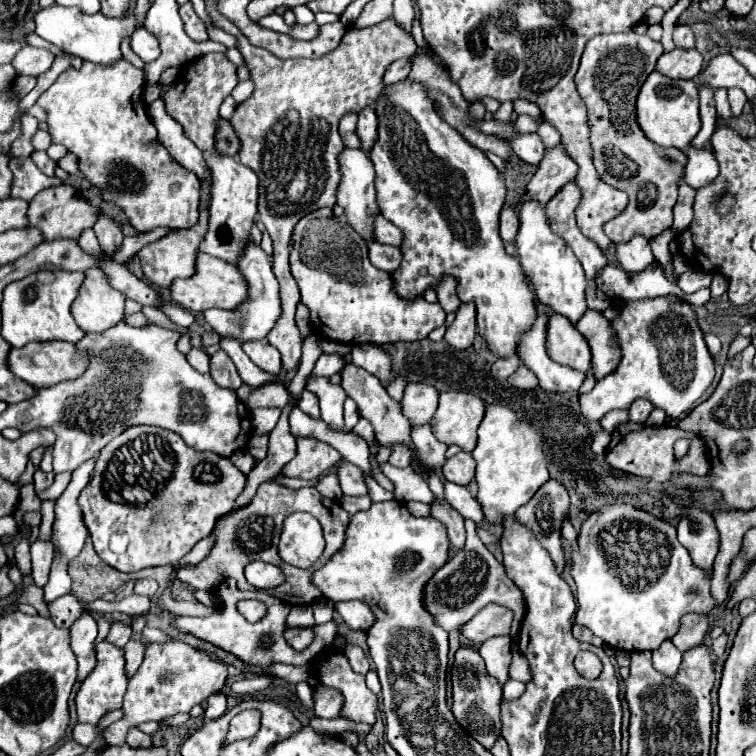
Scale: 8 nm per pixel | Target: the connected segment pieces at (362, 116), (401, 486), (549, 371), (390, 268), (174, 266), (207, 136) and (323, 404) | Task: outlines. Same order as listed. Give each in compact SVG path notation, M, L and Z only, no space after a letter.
M372 107L362 109L358 113L358 135L362 141L362 149L370 151L370 147L376 141L376 133L378 133L378 117L376 111Z
M390 463L382 465L382 473L394 483L394 499L408 503L408 501L422 501L432 505L434 493L428 489L426 481L414 473L412 467L396 469Z
M538 313L536 325L530 329L528 335L524 335L524 339L520 341L520 349L518 349L518 357L524 361L524 365L528 369L532 369L540 381L540 387L544 391L578 391L580 385L586 381L586 373L570 369L566 365L560 365L556 361L552 361L546 353L546 321L548 315L546 313Z
M372 241L372 245L368 245L368 247L370 247L370 261L374 267L388 271L388 273L394 273L394 269L400 267L402 251L398 247L380 245L378 241Z
M210 167L206 169L206 179L202 181L202 199L200 199L200 219L194 227L184 229L184 231L176 231L170 233L168 237L156 241L156 243L148 243L146 247L142 247L136 257L140 259L142 271L146 275L148 281L152 281L154 285L158 285L160 289L168 289L168 285L178 279L178 277L190 277L192 275L192 265L194 265L194 255L198 249L198 243L204 239L206 233L206 225L208 225L208 209L210 209L210 187L212 187L212 171Z
M224 53L204 55L200 61L192 61L182 69L182 87L180 87L180 75L178 75L174 87L164 95L166 111L184 127L186 137L190 137L198 149L208 151L214 147L218 107L224 101L224 97L232 93L236 85L238 85L236 65L230 63Z
M326 377L312 379L306 385L306 389L318 395L322 421L341 431L344 427L344 401L346 401L344 389L338 385L330 385Z

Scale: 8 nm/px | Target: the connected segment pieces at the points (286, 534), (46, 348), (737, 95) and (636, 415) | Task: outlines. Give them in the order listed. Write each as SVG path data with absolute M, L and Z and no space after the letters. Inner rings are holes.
M294 513L286 517L278 545L278 555L286 563L310 569L322 551L324 551L324 537L316 517L308 513Z
M46 341L46 343L28 343L20 349L12 347L10 353L8 353L8 369L20 377L22 381L26 381L28 385L32 387L52 387L60 381L66 381L66 379L72 379L72 377L78 377L80 373L84 373L88 361L86 357L82 357L76 347L72 343L66 343L66 341Z
M731 88L728 90L728 101L730 101L730 107L732 107L733 117L738 117L742 113L742 107L746 105L746 95L739 88Z
M638 399L638 401L632 403L632 407L630 407L630 421L642 425L642 423L648 419L648 415L650 415L652 409L654 409L654 407L652 407L650 401L646 401L646 399Z

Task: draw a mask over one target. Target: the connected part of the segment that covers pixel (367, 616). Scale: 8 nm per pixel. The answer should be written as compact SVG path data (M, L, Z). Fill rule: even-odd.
M338 601L334 603L334 609L342 615L344 623L358 631L368 631L374 625L374 615L370 607L362 601Z

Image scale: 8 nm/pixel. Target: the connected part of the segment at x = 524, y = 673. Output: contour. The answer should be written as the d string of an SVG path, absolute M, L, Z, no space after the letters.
M514 651L512 653L512 663L510 663L510 679L518 679L518 681L526 683L528 677L530 677L530 671L528 671L526 657L520 651Z

